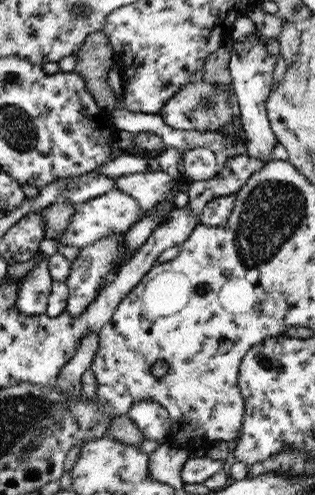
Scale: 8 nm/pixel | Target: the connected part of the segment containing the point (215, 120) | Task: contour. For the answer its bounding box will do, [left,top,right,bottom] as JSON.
[158,79,239,131]

